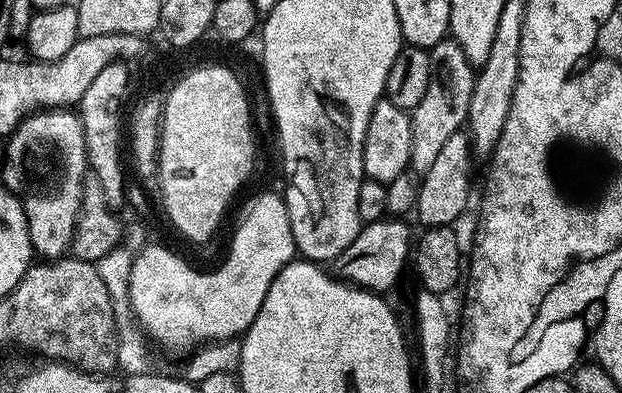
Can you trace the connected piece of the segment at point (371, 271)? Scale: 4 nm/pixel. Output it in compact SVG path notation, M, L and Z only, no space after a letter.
M383 218L363 224L356 238L352 238L352 242L332 262L333 275L368 292L389 293L389 288L397 286L412 256L412 236L410 240L410 228L406 222L402 218Z

